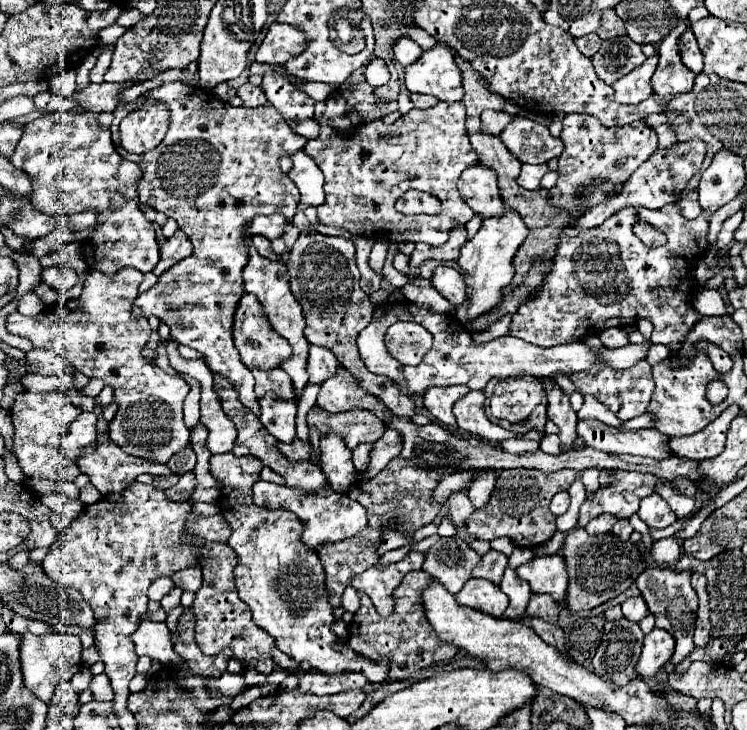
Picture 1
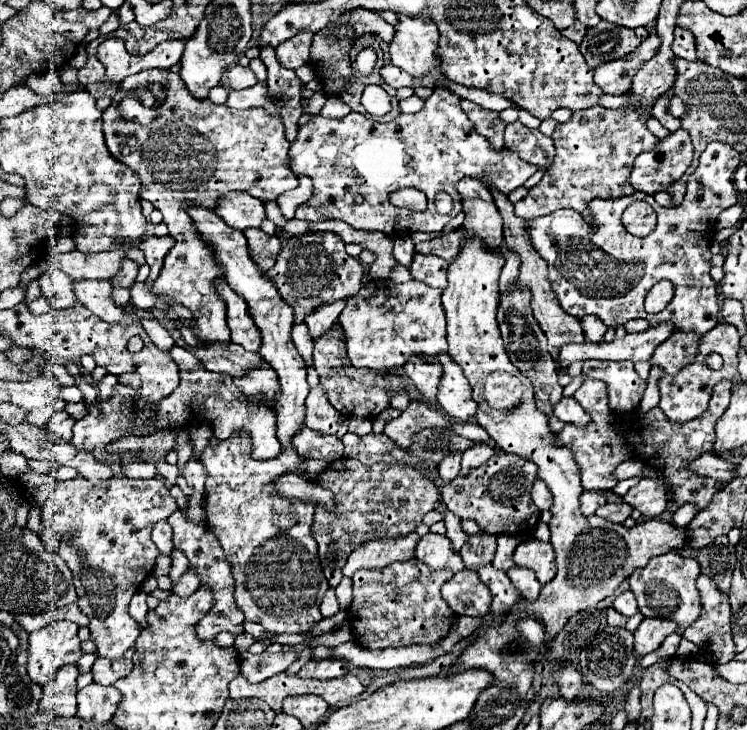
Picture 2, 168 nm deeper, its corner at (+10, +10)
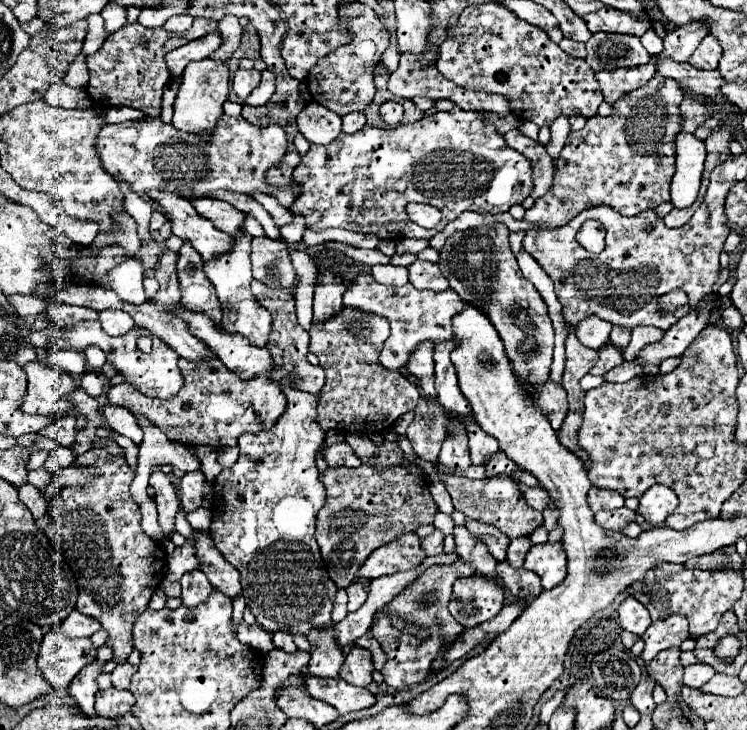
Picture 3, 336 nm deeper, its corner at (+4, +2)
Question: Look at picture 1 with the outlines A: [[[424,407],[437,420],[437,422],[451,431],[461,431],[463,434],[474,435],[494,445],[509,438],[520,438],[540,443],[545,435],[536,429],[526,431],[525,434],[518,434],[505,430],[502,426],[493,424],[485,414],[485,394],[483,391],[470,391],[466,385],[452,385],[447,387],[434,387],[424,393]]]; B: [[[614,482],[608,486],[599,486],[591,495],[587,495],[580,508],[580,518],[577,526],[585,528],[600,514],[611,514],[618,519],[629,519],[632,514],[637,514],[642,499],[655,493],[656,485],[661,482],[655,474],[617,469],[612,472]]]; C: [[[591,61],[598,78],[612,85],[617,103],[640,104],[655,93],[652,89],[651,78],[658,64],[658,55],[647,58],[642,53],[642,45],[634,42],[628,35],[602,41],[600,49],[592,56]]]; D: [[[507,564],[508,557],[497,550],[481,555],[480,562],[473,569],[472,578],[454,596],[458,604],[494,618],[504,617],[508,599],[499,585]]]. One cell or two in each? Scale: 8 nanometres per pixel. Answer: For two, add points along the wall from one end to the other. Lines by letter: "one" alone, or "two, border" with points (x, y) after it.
A: two, border (470, 391), (452, 409), (459, 430)
B: one
C: two, border (646, 57), (639, 65), (610, 84)
D: two, border (472, 577), (481, 577), (498, 585)

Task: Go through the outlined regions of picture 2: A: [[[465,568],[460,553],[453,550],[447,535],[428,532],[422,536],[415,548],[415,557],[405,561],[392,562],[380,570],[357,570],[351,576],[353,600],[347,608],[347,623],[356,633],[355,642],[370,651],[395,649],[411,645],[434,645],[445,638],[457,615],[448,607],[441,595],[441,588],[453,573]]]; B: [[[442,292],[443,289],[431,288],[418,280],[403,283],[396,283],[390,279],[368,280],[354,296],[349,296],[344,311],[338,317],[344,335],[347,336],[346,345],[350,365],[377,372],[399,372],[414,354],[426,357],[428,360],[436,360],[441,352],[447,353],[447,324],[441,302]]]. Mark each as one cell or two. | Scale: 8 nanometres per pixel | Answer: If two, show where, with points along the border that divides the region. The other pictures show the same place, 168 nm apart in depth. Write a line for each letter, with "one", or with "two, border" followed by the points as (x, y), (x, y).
A: two, border (415, 557), (431, 568), (448, 568), (452, 573)
B: one

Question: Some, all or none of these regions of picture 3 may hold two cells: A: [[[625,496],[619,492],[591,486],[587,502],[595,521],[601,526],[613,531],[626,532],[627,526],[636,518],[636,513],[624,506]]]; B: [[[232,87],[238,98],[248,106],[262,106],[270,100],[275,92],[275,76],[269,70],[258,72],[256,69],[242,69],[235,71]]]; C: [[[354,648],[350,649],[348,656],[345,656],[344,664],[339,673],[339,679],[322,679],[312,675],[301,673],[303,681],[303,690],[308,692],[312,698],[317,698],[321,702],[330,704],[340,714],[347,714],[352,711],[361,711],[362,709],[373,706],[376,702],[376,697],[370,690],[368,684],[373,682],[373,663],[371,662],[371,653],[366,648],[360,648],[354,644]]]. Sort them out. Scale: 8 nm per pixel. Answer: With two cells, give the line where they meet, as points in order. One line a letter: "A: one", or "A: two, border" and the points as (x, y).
A: two, border (624, 507), (620, 506), (613, 510), (599, 510), (595, 513)
B: two, border (261, 72), (259, 83), (245, 100)
C: two, border (339, 679), (341, 678), (349, 683), (366, 687)

